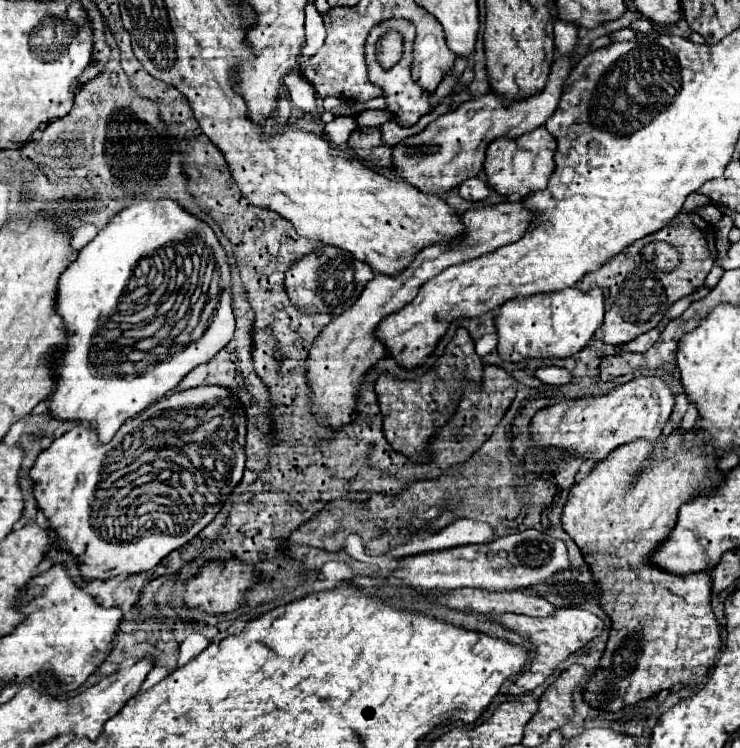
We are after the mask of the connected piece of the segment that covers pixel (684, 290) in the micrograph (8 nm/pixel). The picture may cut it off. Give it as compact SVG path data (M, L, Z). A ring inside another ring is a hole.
M679 213L673 221L663 229L639 239L619 255L615 255L609 263L599 267L593 273L587 273L579 283L581 291L587 293L601 285L605 289L605 321L603 321L603 343L623 345L639 337L641 333L651 331L663 319L665 311L685 295L691 295L695 289L703 287L707 273L715 261L715 233L707 221L703 221L697 213ZM655 241L665 241L677 247L681 255L681 265L671 273L661 273L655 265L645 263L639 257L643 245Z

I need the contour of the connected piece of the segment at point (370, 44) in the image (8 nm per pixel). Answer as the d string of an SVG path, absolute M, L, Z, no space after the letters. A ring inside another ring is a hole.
M393 19L393 21L383 21L381 25L377 25L377 29L373 29L373 33L369 33L367 37L367 43L365 43L365 61L369 63L369 81L373 81L373 85L377 85L381 91L383 91L383 97L385 97L385 111L389 111L391 115L397 117L397 125L399 127L413 127L423 115L431 113L437 105L433 105L429 101L431 93L427 89L421 89L421 85L417 85L417 81L413 81L411 77L411 63L413 63L413 37L415 37L415 29L413 29L413 23L411 21L405 21L405 19ZM389 29L397 29L405 43L403 43L403 59L389 71L381 69L377 65L377 57L375 57L375 43L379 41L379 37L383 33L387 33Z

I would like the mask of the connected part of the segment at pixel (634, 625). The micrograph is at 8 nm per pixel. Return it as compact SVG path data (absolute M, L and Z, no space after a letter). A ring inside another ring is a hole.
M673 431L657 443L633 441L611 451L609 457L595 465L595 469L573 489L563 507L561 523L563 531L579 545L597 587L601 587L601 609L611 617L611 633L605 645L605 653L587 685L581 689L583 701L607 713L617 713L627 705L635 705L643 699L651 699L661 691L671 691L673 685L695 685L707 669L713 665L719 651L719 625L711 611L711 577L709 573L691 573L685 577L671 575L647 563L653 549L665 541L673 531L679 507L701 493L713 493L723 475L717 471L717 459L711 455L715 449L701 439L697 431L683 433ZM691 435L695 447L685 451L683 441Z

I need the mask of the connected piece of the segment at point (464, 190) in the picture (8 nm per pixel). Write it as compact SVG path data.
M467 179L459 185L459 195L467 201L483 201L489 195L489 187L481 179Z

